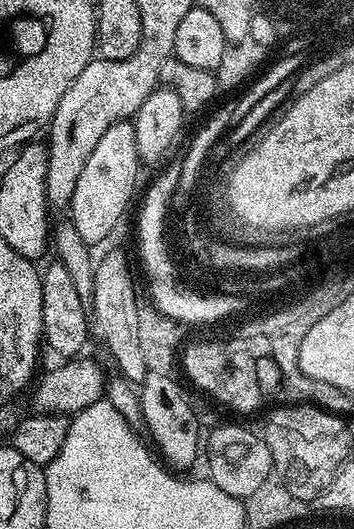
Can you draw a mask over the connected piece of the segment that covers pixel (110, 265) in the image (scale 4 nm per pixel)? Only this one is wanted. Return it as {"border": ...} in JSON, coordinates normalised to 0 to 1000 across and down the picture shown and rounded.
{"border":[[[322,471],[305,476],[288,490],[282,486],[280,493],[268,499],[263,520],[263,577],[254,582],[260,626],[271,641],[277,637],[294,645],[331,694],[347,707],[342,711],[359,722],[381,728],[395,728],[410,718],[401,709],[401,701],[407,701],[407,679],[401,679],[395,652],[390,652],[390,580],[393,571],[384,565],[379,524],[367,512],[367,497],[359,482],[339,471]]]}

